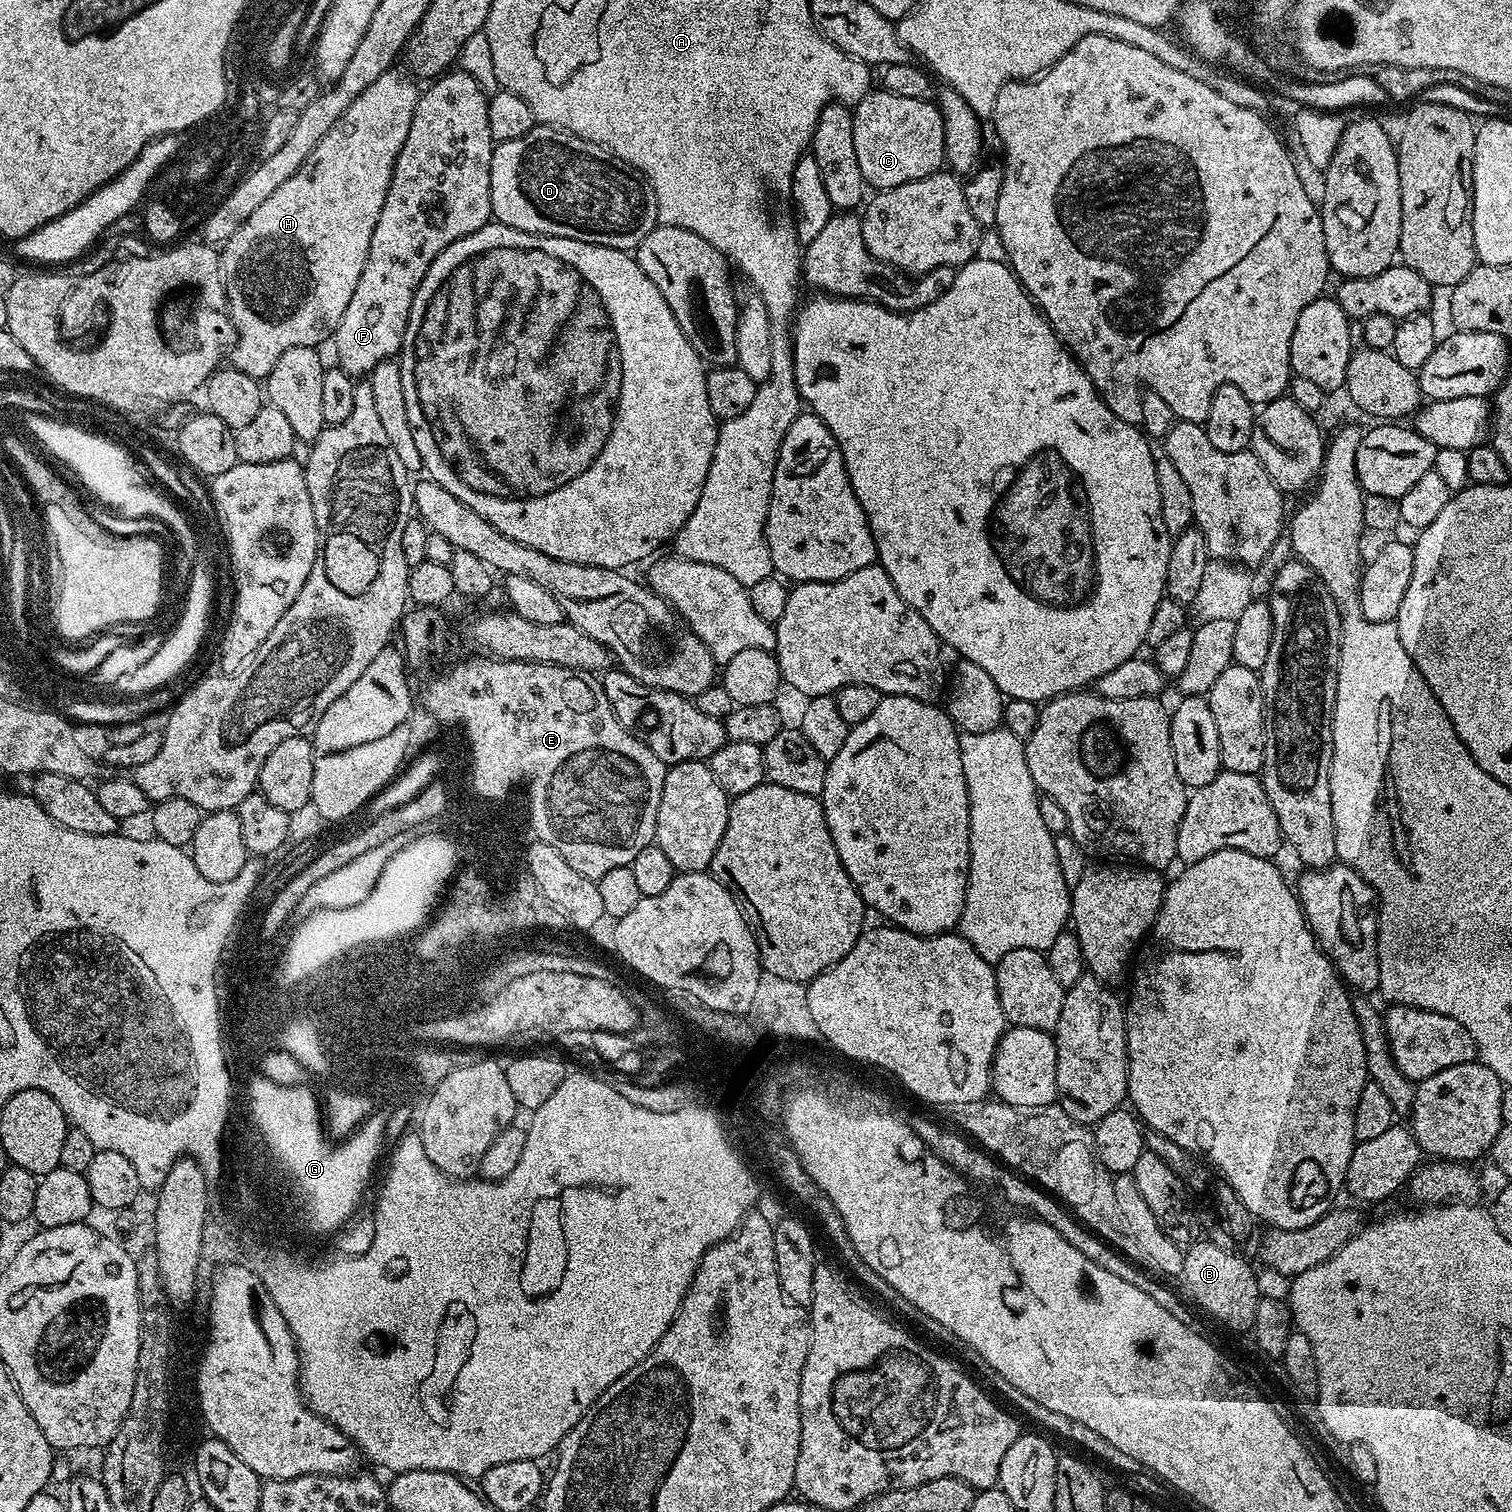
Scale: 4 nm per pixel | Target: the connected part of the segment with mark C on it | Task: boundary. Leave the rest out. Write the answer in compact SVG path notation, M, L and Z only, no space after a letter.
M873 90L866 94L866 98L862 98L862 102L858 102L852 108L852 121L854 122L854 151L858 153L858 167L862 170L862 178L869 189L883 190L893 188L894 186L902 186L905 182L914 182L918 178L926 178L930 174L941 171L945 167L944 119L942 118L939 107L931 99L902 98L898 94L890 94L883 90Z

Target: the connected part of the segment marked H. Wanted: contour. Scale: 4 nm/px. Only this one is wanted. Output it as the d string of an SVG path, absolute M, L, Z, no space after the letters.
M390 70L382 74L378 82L366 86L366 90L362 90L362 94L358 94L358 98L350 102L350 106L338 118L338 122L326 134L326 138L318 142L318 146L306 158L303 166L293 176L286 178L286 182L282 182L282 186L278 186L278 190L274 190L274 194L270 194L270 198L266 198L266 202L262 202L262 206L258 206L258 210L254 210L254 214L246 218L246 222L242 222L242 226L234 230L234 234L219 249L224 292L228 295L228 314L233 325L238 326L238 339L230 352L230 364L231 367L242 370L242 374L250 374L256 380L263 381L274 370L278 358L290 347L316 348L323 340L331 341L337 326L342 322L346 308L350 305L350 298L358 287L358 278L362 278L362 270L366 266L370 250L370 238L374 234L374 226L378 226L378 214L382 214L382 202L386 202L386 190L390 190L392 171L398 154L406 142L406 134L410 134L410 122L414 118L416 109L417 81L403 71L402 73L396 71Z

